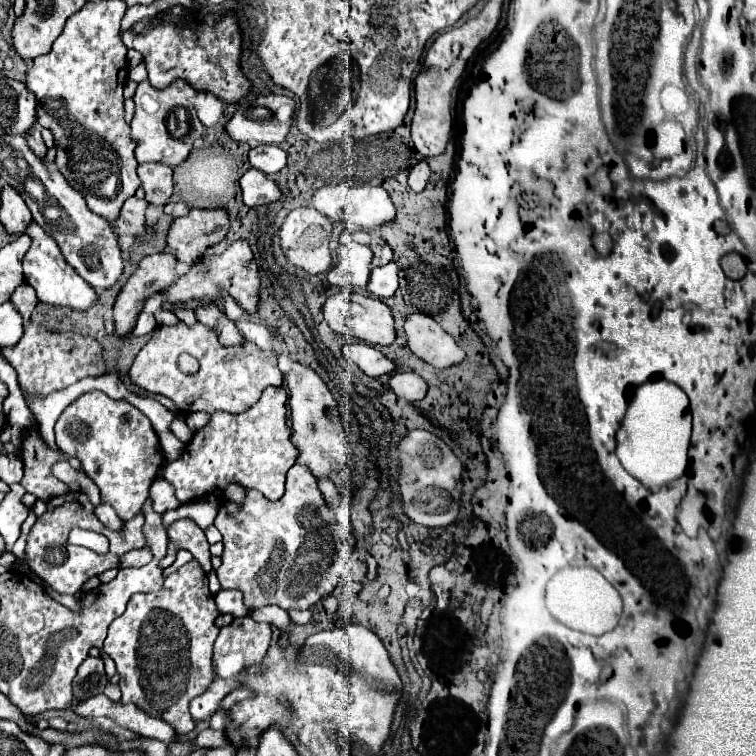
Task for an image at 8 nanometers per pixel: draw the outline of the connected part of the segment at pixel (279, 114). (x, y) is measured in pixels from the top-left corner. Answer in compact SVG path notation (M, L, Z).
M258 96L252 102L242 102L236 110L236 114L226 124L226 134L236 142L248 142L248 144L280 144L294 120L294 100L288 96Z

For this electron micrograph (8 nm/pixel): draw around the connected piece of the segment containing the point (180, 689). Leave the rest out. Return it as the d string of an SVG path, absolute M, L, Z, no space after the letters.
M190 560L176 572L172 572L158 592L134 594L128 602L126 612L110 624L102 648L104 654L108 654L116 662L116 670L120 674L118 684L122 690L122 702L132 702L144 712L164 718L180 736L190 734L196 724L190 716L188 704L194 696L202 694L208 688L214 676L212 646L220 632L220 628L214 624L218 614L220 612L208 590L208 576L202 572L198 560Z

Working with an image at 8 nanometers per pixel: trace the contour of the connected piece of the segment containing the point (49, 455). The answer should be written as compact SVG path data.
M36 428L26 430L22 448L24 448L24 460L22 460L24 476L20 484L30 494L34 494L44 502L54 496L62 496L68 490L68 486L50 476L50 464L54 464L54 460L62 460L62 452L50 452L50 448L46 448Z

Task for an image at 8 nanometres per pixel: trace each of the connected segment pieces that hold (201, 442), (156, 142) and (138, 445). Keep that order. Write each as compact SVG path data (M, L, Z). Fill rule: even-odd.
M270 386L262 392L260 400L242 414L216 412L204 428L194 432L182 456L164 470L166 482L176 490L176 498L186 504L212 494L212 488L226 488L228 482L238 482L244 488L262 492L268 500L280 500L286 472L298 458L298 448L290 440L292 432L286 426L286 400L284 388Z
M148 80L140 82L134 92L134 118L132 118L132 136L138 142L136 158L140 164L144 162L162 162L168 166L178 166L186 160L192 150L192 142L196 136L202 136L204 126L198 120L194 106L188 102L196 90L190 88L184 80L174 80L170 86L158 90L152 88Z
M98 390L86 392L66 406L54 430L56 430L58 448L66 456L76 456L82 462L82 472L98 486L102 502L108 502L120 518L136 516L142 510L142 504L148 498L148 490L158 474L158 468L164 462L164 452L160 450L160 440L152 430L150 420L138 408L134 408L124 400L112 400Z

